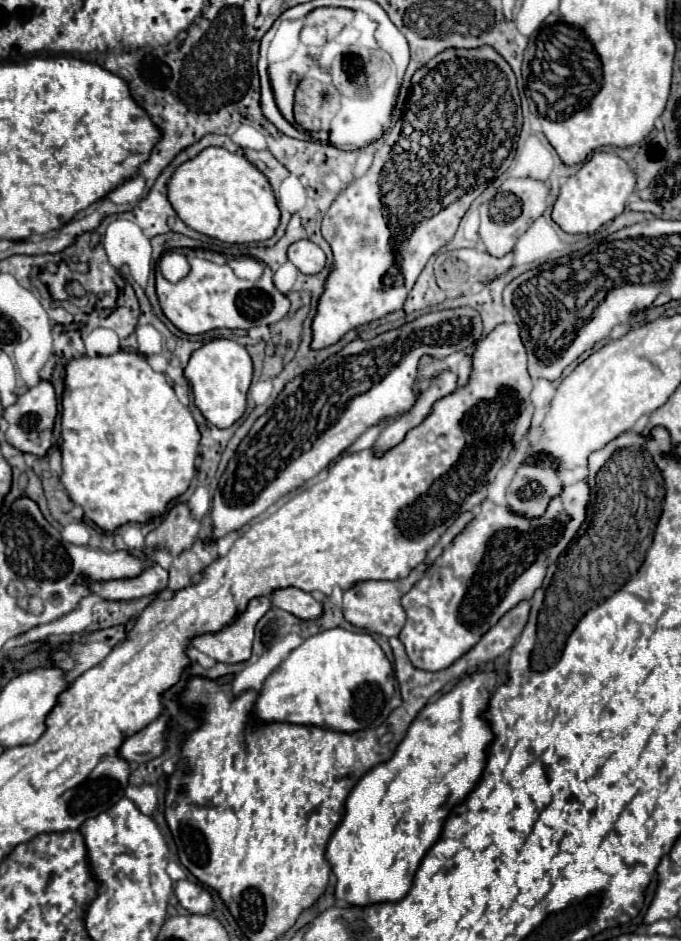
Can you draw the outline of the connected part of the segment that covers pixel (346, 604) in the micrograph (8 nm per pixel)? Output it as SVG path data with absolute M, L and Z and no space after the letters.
M419 564L407 578L401 578L401 580L393 580L393 582L387 582L387 580L369 580L367 584L355 584L355 588L349 588L347 592L343 592L343 614L345 618L357 626L357 628L363 628L363 630L369 630L369 632L377 632L377 634L385 634L387 638L391 636L399 636L403 624L405 624L405 612L401 608L401 596L405 592L411 590L411 586L423 578L427 566L425 564Z

